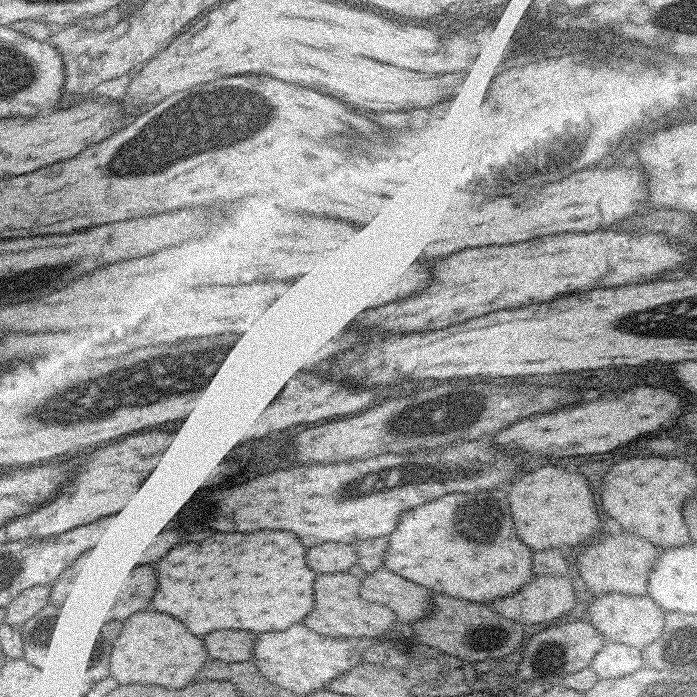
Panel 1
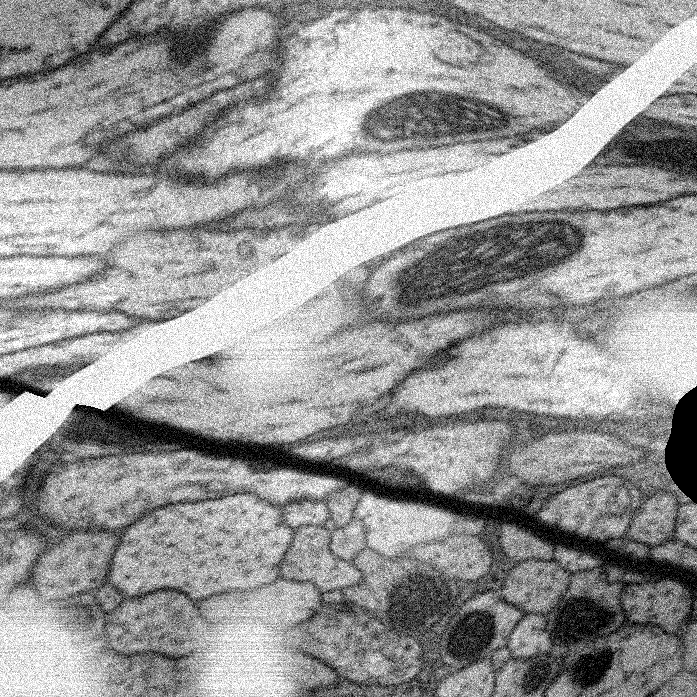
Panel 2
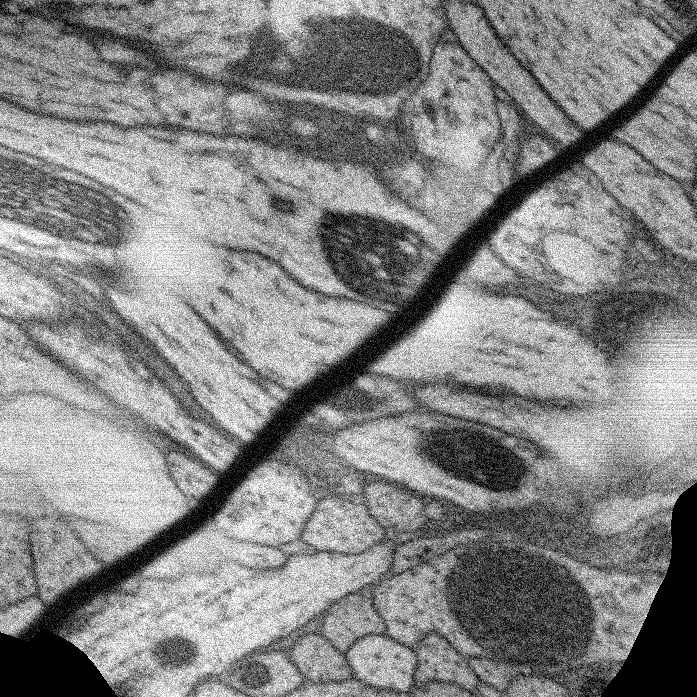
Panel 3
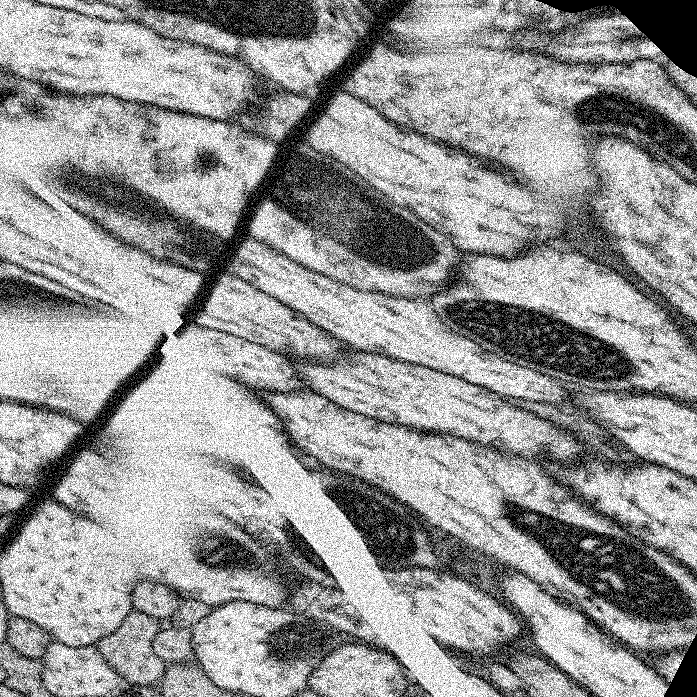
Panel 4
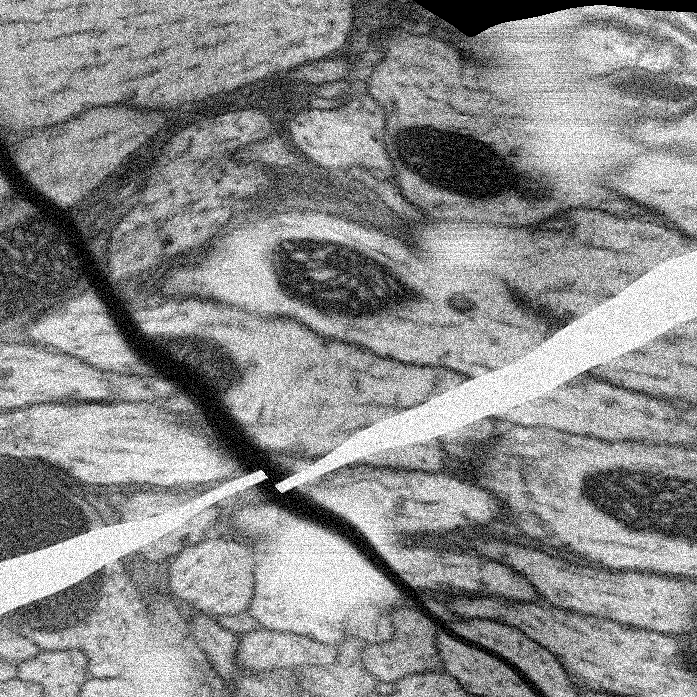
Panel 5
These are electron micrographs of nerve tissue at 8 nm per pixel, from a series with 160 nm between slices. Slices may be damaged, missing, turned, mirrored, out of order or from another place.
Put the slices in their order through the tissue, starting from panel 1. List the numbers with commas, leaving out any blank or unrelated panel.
1, 4, 2, 5, 3

